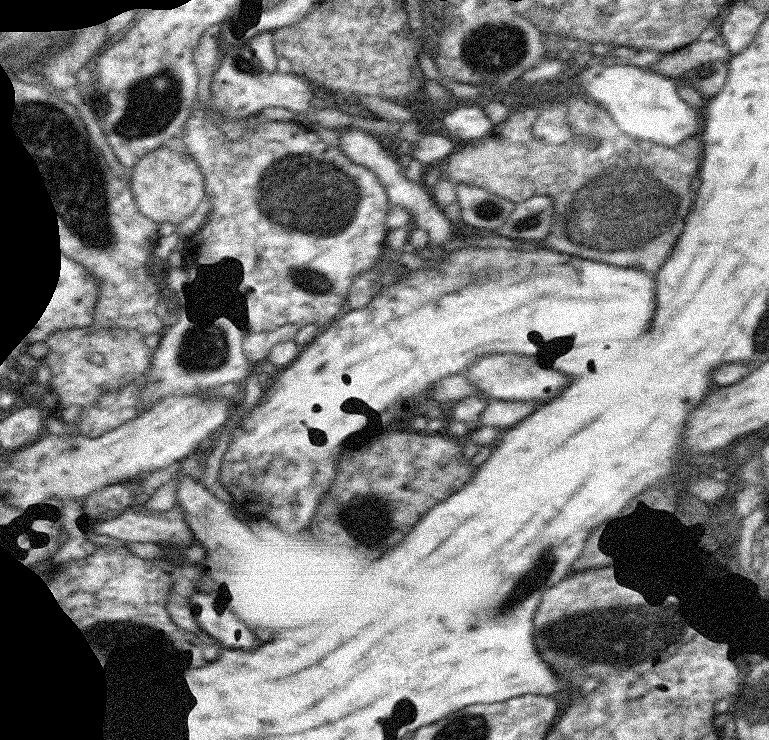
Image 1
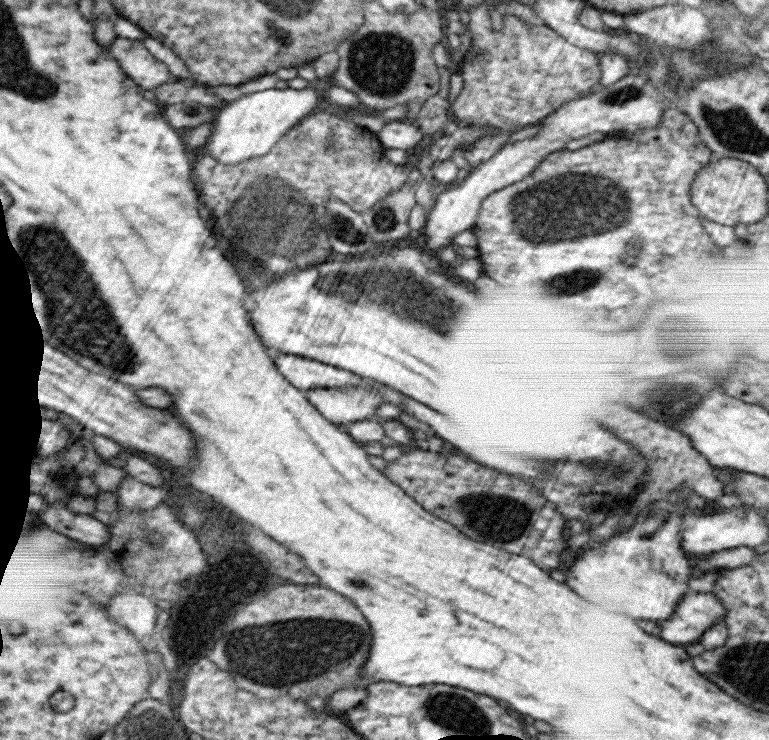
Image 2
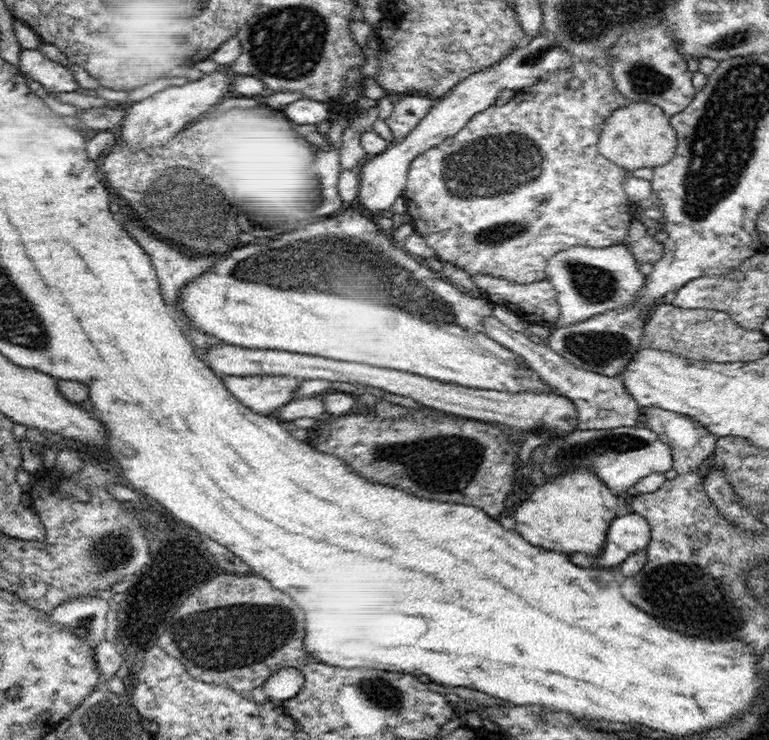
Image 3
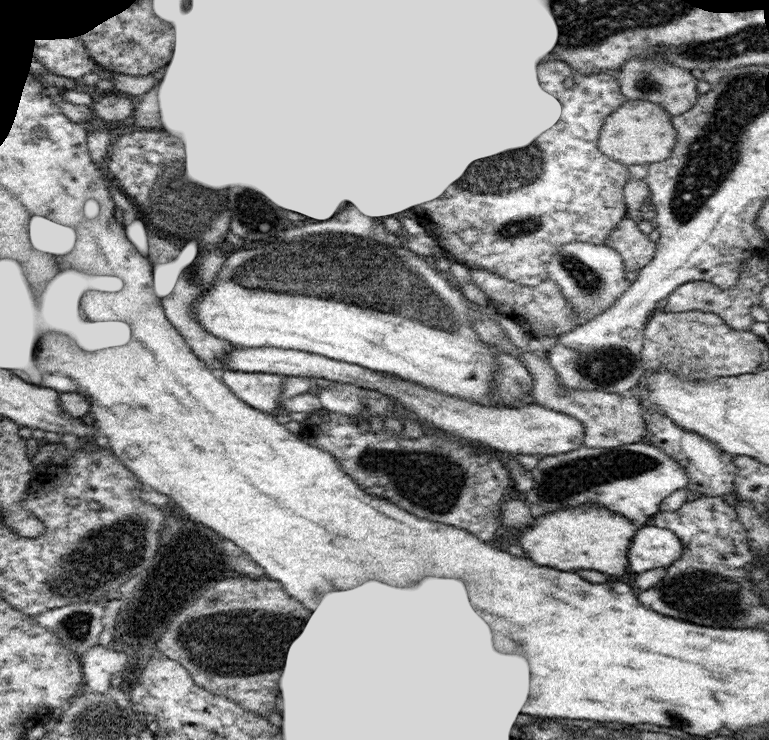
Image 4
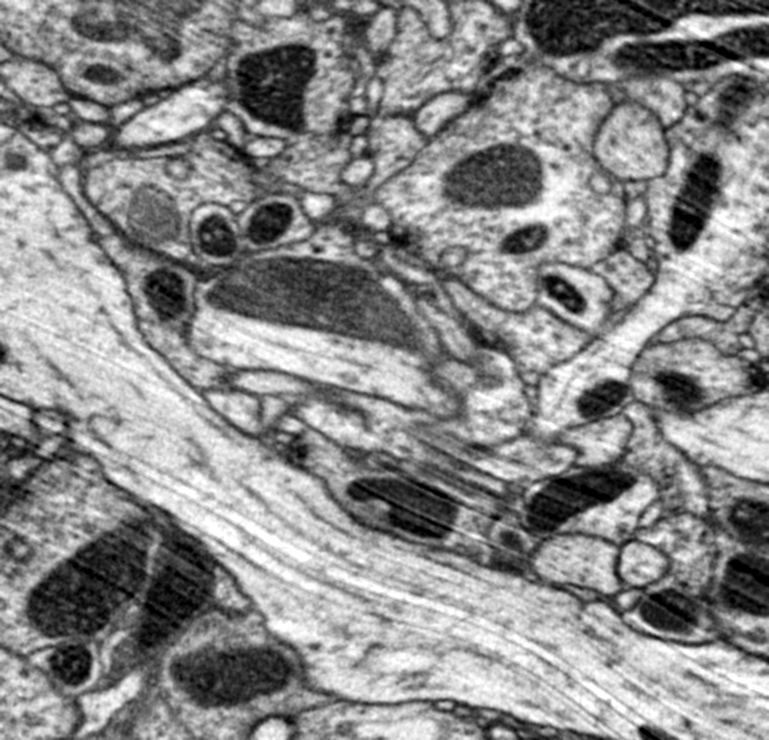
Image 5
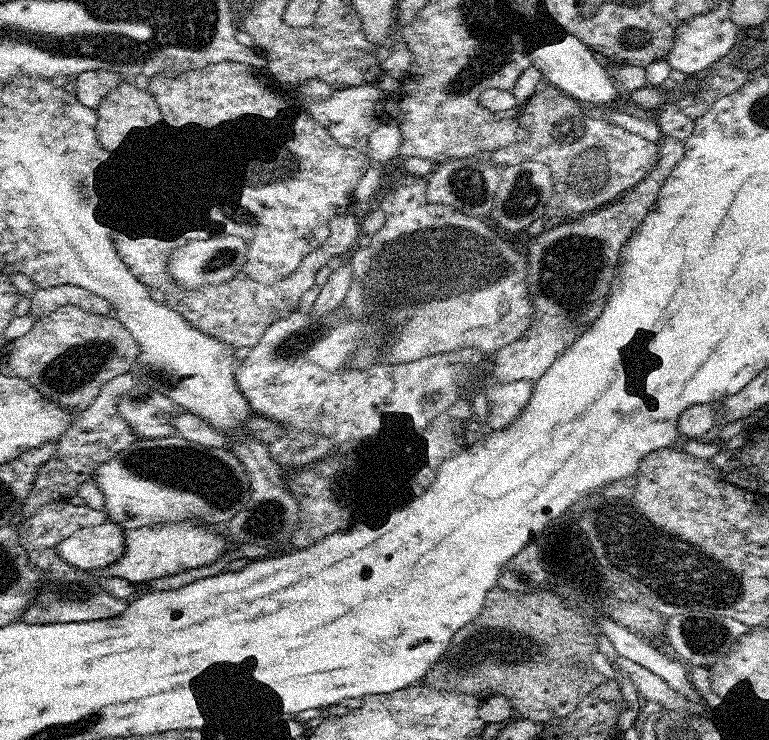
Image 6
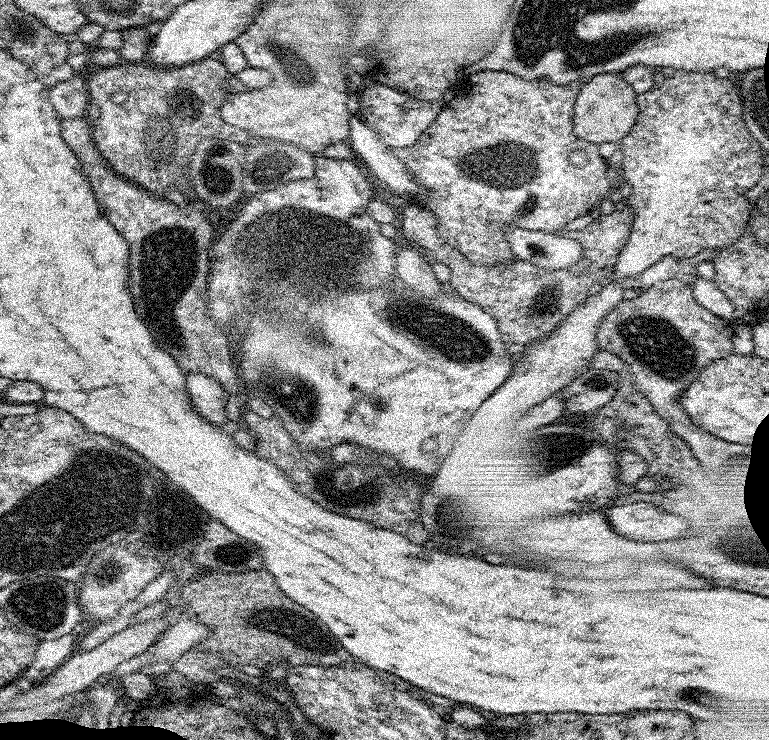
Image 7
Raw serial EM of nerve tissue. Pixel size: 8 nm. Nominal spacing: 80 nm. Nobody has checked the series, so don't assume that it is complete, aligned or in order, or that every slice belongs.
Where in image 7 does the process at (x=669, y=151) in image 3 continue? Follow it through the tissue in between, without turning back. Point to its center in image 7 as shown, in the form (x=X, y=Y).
(x=605, y=109)

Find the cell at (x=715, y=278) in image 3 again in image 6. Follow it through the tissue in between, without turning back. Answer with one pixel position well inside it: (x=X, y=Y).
(x=43, y=301)

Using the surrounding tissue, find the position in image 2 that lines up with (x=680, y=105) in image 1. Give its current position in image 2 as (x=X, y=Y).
(x=211, y=137)

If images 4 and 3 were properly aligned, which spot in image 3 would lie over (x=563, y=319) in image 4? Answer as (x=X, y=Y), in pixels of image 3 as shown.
(x=561, y=312)

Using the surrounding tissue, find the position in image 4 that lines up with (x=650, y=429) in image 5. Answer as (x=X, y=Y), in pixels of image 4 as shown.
(x=663, y=410)

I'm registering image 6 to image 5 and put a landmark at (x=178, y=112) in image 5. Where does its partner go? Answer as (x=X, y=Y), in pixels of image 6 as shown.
(x=576, y=69)

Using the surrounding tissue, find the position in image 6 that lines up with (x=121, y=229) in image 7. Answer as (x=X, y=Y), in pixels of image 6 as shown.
(x=630, y=229)

